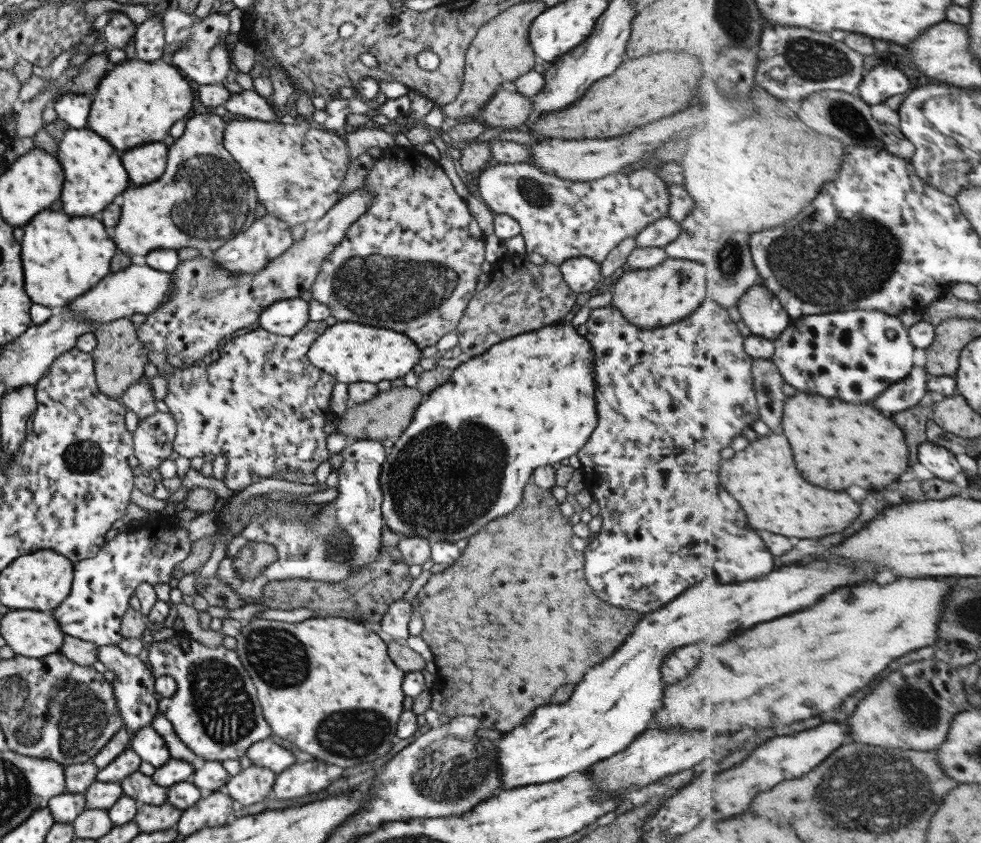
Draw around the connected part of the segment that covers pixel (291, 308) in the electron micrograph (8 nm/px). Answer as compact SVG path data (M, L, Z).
M301 298L278 300L259 313L257 326L277 336L293 336L309 320L307 305Z

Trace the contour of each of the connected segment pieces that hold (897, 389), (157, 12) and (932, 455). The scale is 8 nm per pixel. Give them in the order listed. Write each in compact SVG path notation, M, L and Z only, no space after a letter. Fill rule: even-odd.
M914 366L907 379L889 387L881 398L875 400L875 406L889 412L901 412L917 406L928 391L927 373L925 367Z
M149 7L151 18L143 24L137 25L133 34L134 57L145 62L155 62L163 54L163 26L161 26L161 13L163 7Z
M925 442L919 450L919 458L921 458L921 464L925 464L937 478L953 482L959 474L963 474L963 468L959 466L955 454L943 446Z

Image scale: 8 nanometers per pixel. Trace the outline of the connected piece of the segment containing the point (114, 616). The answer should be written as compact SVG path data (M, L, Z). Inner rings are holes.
M158 518L146 521L135 530L117 533L104 541L95 556L73 563L71 590L51 612L65 636L99 646L117 645L122 640L120 621L130 608L129 598L134 595L135 588L141 582L152 587L169 582L173 568L185 560L191 550L191 539L185 525L173 526L173 520L169 525L169 532L165 532L165 526L158 524Z

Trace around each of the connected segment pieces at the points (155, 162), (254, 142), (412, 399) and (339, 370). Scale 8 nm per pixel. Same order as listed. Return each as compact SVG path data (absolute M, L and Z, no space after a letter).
M153 142L151 144L143 144L141 150L139 148L129 149L129 152L119 153L122 166L127 174L129 182L133 184L149 184L158 180L165 171L165 154L167 148L165 144Z
M226 117L222 146L233 158L242 172L251 180L256 200L265 208L267 215L283 220L289 228L297 224L310 225L325 215L341 198L338 192L345 174L348 172L348 145L342 132L317 130L306 121L300 124L283 124L277 121L260 121L245 118Z
M391 387L388 391L378 392L367 402L350 404L343 415L337 416L335 432L344 434L348 441L373 439L381 442L385 438L393 440L405 430L423 397L415 387Z
M336 322L325 327L307 349L307 360L321 372L333 376L336 382L353 384L353 382L370 382L377 384L381 380L402 378L406 372L418 364L421 350L401 332L389 328L369 328L369 325L357 322Z

